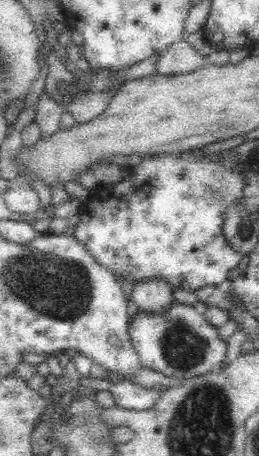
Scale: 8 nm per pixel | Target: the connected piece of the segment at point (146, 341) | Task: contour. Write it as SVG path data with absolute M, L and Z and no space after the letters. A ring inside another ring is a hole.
M177 300L172 301L171 309L163 315L139 311L128 325L128 334L143 367L179 379L189 379L219 368L228 344L219 338L217 328L211 326L192 306Z

